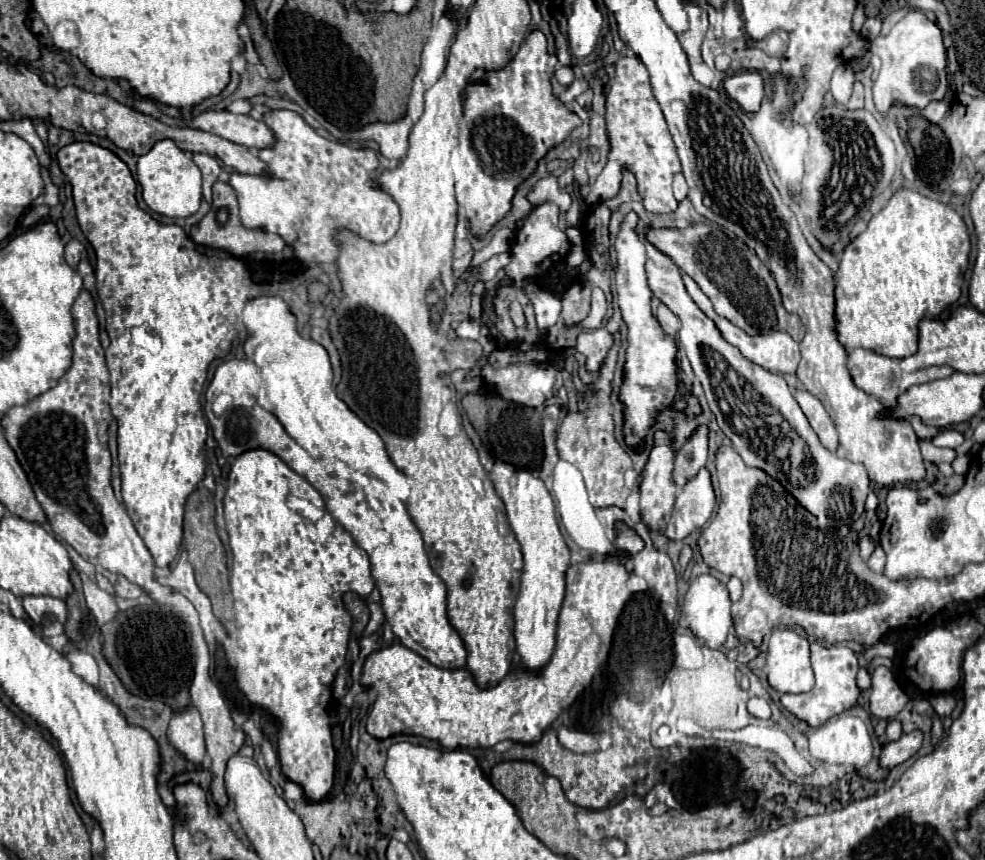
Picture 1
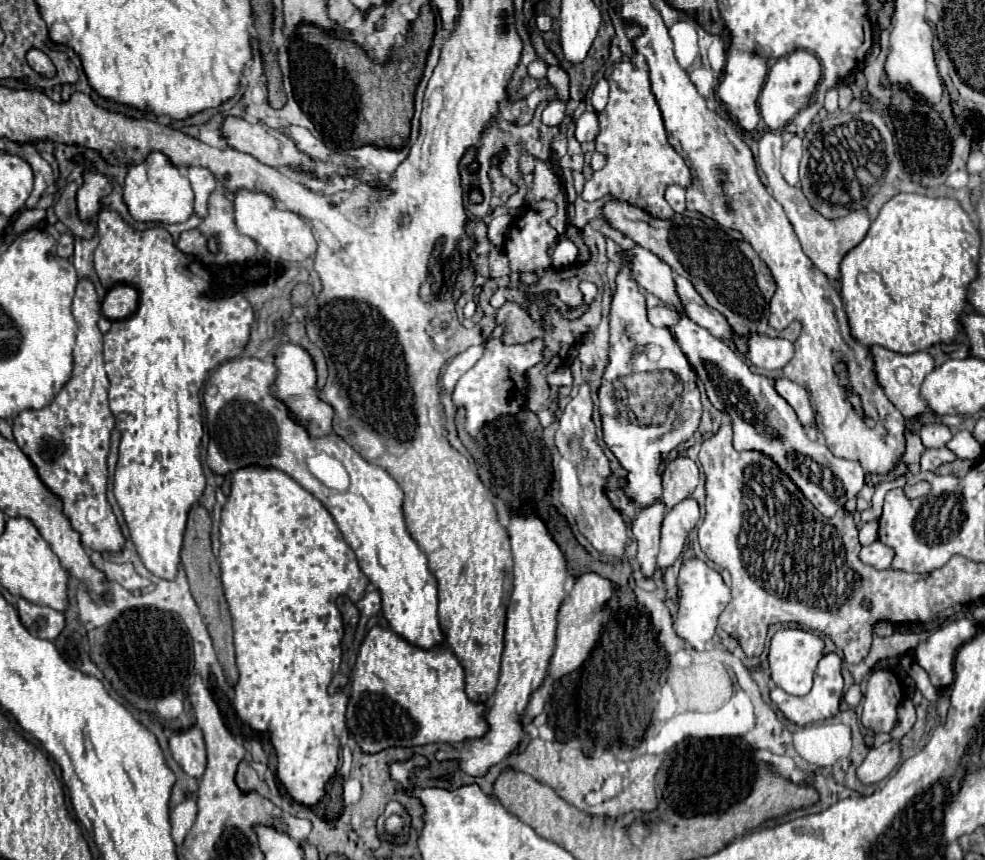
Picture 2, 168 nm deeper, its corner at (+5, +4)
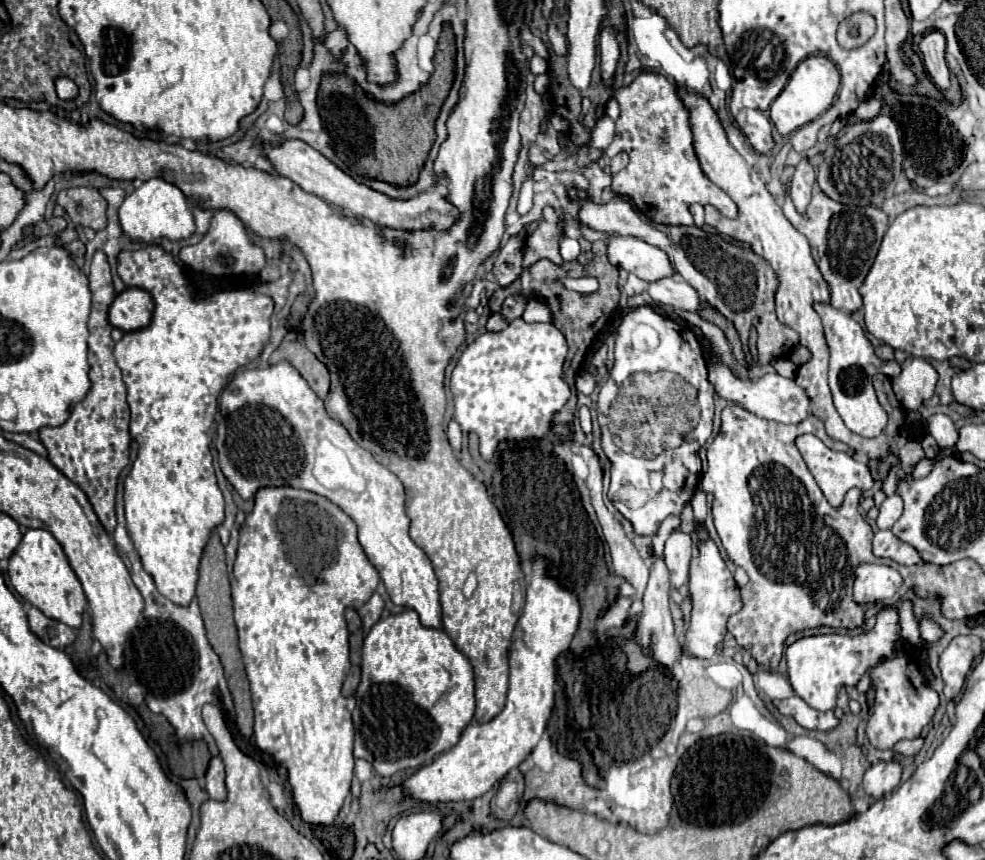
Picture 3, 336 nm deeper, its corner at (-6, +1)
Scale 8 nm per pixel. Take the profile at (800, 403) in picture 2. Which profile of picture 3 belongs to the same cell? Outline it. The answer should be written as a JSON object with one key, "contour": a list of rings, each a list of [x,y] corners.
{"contour":[[[703,338],[703,348],[705,348],[705,360],[707,360],[707,380],[713,384],[715,394],[719,398],[739,402],[751,414],[755,414],[759,418],[765,418],[765,420],[775,420],[775,422],[781,422],[781,424],[795,424],[795,422],[805,420],[809,416],[807,394],[795,384],[795,380],[781,378],[775,372],[765,374],[759,380],[737,378],[733,374],[733,370],[727,364],[723,364],[721,356],[713,350],[713,344],[711,344],[709,338]]]}

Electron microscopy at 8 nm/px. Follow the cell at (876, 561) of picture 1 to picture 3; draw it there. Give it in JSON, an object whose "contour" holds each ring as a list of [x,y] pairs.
{"contour":[[[879,530],[875,534],[873,554],[879,556],[879,558],[891,558],[891,560],[895,560],[899,564],[905,564],[905,566],[921,562],[919,552],[911,544],[899,540],[891,530]]]}

